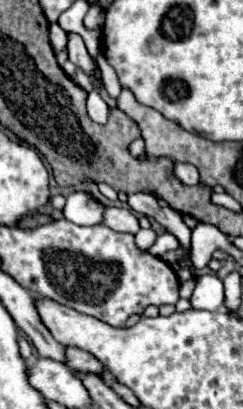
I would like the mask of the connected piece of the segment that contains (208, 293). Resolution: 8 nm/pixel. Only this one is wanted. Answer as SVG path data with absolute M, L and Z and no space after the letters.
M205 273L199 277L195 291L189 299L193 309L205 309L205 311L219 311L223 309L225 293L223 293L223 283L215 273Z

